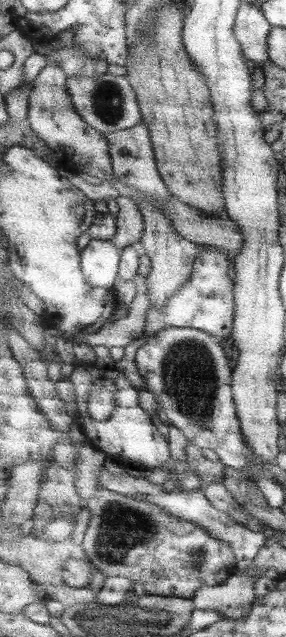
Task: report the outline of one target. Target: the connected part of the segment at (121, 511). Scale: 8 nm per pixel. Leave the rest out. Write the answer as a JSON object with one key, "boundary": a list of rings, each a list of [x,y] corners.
{"boundary":[[[87,439],[75,441],[76,459],[73,465],[76,472],[76,485],[82,502],[90,512],[90,521],[81,544],[89,562],[107,577],[122,576],[140,582],[149,595],[192,599],[201,587],[224,583],[237,570],[236,556],[231,546],[211,536],[198,524],[181,520],[168,513],[168,510],[130,496],[123,496],[104,489],[100,485],[102,470],[106,468],[109,455],[95,447]]]}

